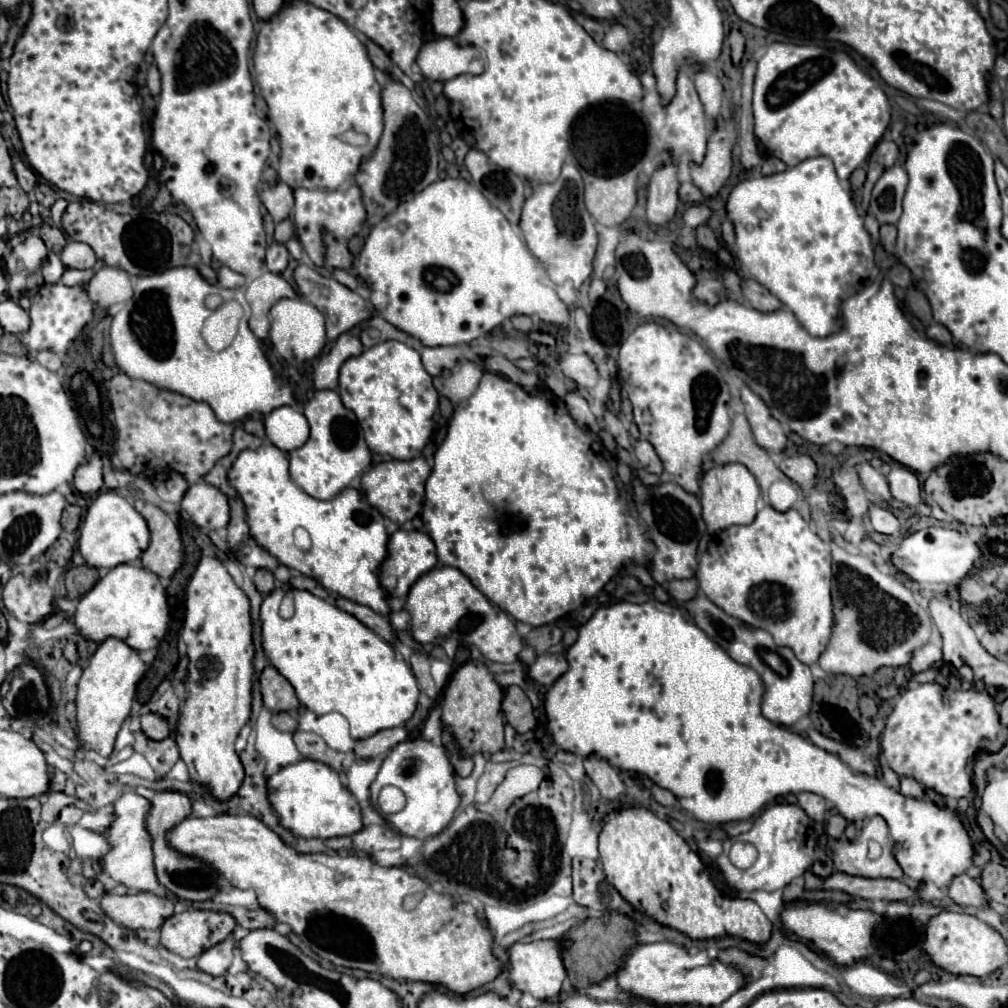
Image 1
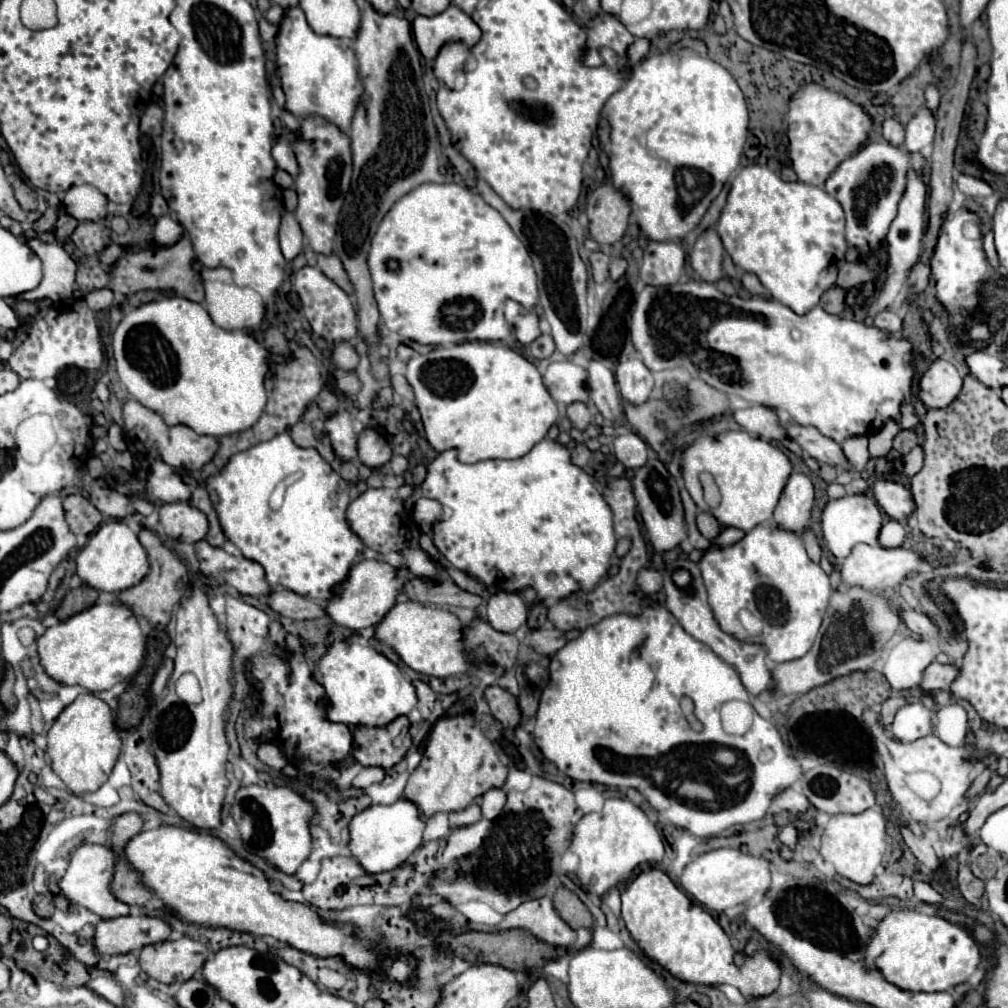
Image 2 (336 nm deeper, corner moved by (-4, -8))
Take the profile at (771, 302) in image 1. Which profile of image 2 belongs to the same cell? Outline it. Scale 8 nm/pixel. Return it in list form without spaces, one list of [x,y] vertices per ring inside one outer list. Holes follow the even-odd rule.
[[[744,273],[744,277],[742,277],[742,285],[744,285],[744,289],[746,289],[750,295],[758,295],[758,297],[764,295],[764,287],[762,287],[762,283],[756,279],[756,275]]]

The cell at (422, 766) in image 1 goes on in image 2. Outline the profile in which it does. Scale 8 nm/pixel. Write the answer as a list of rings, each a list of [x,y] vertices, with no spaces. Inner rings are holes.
[[[400,797],[392,805],[370,805],[358,815],[352,817],[350,825],[350,851],[358,859],[358,863],[368,873],[382,873],[400,867],[420,845],[426,829],[426,821],[422,819],[418,807]]]

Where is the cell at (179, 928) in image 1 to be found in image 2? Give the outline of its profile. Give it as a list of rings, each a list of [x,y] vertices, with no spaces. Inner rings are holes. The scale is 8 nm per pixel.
[[[184,935],[178,941],[164,941],[144,947],[140,965],[160,983],[184,983],[192,979],[198,969],[202,969],[206,955],[208,947],[202,941]]]

